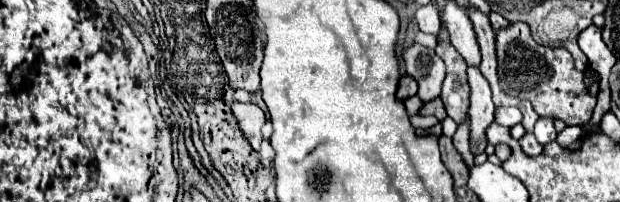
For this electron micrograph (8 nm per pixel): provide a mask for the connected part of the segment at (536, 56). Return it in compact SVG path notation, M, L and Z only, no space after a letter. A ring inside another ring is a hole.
M512 23L510 27L498 31L496 53L500 87L508 95L528 99L538 115L562 119L566 125L584 125L590 119L592 109L596 107L596 97L588 93L584 73L574 69L574 59L566 49L538 45L526 23Z

